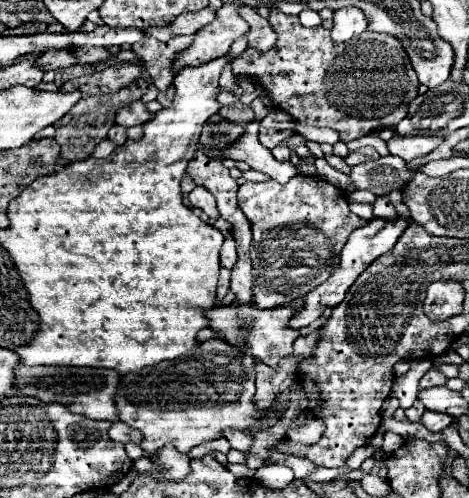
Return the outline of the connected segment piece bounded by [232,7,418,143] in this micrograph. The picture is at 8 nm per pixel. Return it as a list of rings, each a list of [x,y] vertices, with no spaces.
[[[274,7],[270,9],[268,21],[278,35],[276,45],[266,53],[246,49],[232,61],[232,73],[236,77],[248,75],[256,79],[264,93],[272,97],[272,103],[278,109],[292,115],[294,121],[314,127],[332,127],[340,133],[340,139],[346,143],[362,135],[368,135],[380,127],[394,127],[398,125],[400,119],[408,115],[408,105],[418,95],[418,77],[410,65],[408,53],[404,51],[402,43],[396,37],[388,33],[366,31],[360,37],[354,37],[352,41],[334,43],[328,29],[324,27],[308,29],[298,21],[298,17],[284,15],[280,9]]]

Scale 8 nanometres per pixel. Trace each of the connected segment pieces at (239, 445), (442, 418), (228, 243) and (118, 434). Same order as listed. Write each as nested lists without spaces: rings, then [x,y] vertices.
[[[226,429],[222,435],[230,441],[232,449],[238,449],[238,451],[242,451],[242,453],[246,455],[246,433],[244,433],[244,431],[238,431],[238,429]]]
[[[426,411],[424,417],[422,417],[422,425],[432,431],[432,433],[438,433],[442,429],[446,429],[448,425],[452,425],[452,417],[450,415],[444,415],[444,413],[432,413],[432,411]]]
[[[226,237],[224,245],[220,249],[220,265],[232,269],[232,265],[236,263],[236,259],[238,259],[238,255],[236,255],[236,243],[234,243],[232,237]]]
[[[116,421],[112,425],[110,435],[112,435],[112,441],[120,441],[120,443],[140,443],[142,441],[142,433],[136,433],[128,425],[122,425],[122,421]]]

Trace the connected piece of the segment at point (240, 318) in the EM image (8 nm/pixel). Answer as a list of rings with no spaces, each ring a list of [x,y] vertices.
[[[234,303],[234,305],[216,305],[212,309],[206,309],[204,315],[216,339],[222,339],[232,347],[238,347],[244,355],[256,357],[268,367],[276,367],[282,357],[292,353],[292,345],[300,337],[300,331],[286,327],[290,319],[296,315],[296,309],[292,307],[258,309],[254,303],[244,303],[244,305]]]

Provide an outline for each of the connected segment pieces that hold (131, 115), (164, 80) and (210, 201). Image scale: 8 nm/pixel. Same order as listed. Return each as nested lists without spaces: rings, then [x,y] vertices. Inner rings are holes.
[[[134,101],[132,105],[126,105],[116,113],[116,123],[122,127],[132,127],[132,125],[144,125],[152,121],[154,115],[146,109],[142,101]]]
[[[194,35],[188,37],[174,37],[168,43],[160,43],[154,37],[144,37],[144,41],[138,41],[132,45],[132,51],[142,57],[144,67],[150,71],[150,77],[154,85],[160,91],[166,91],[174,79],[172,63],[176,59],[176,53],[188,49],[194,41]]]
[[[198,185],[194,191],[190,191],[190,193],[188,193],[188,199],[190,199],[192,207],[202,209],[210,219],[218,219],[216,201],[214,201],[214,197],[212,197],[212,193],[210,193],[208,189],[204,189],[204,187],[200,187],[200,185]]]

